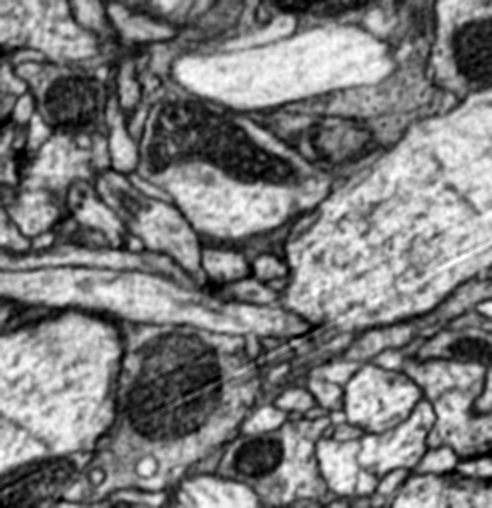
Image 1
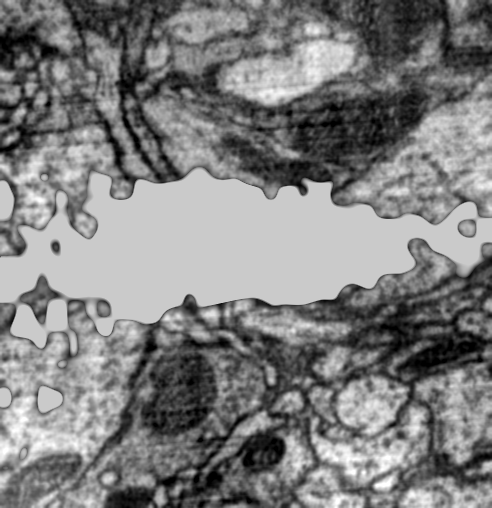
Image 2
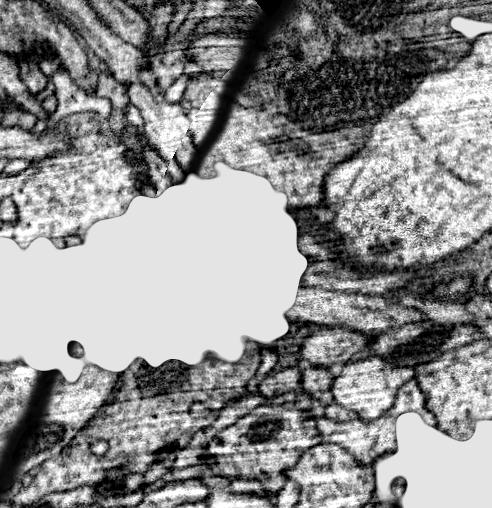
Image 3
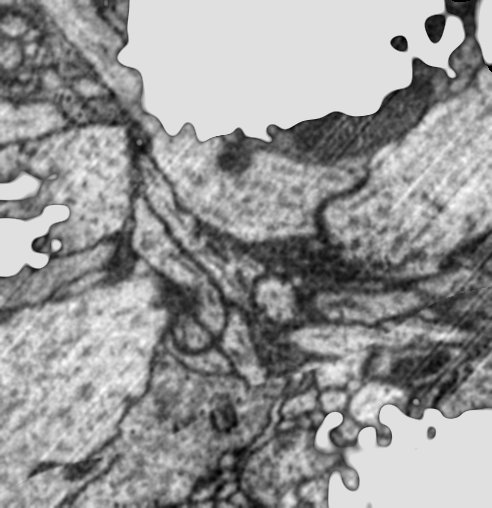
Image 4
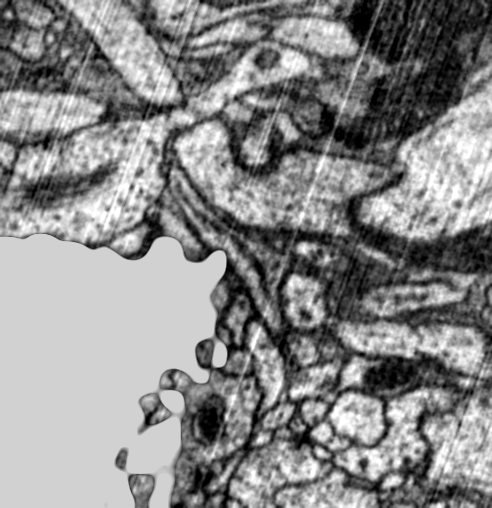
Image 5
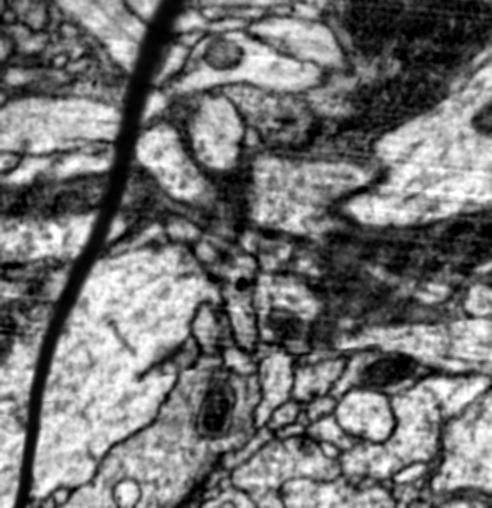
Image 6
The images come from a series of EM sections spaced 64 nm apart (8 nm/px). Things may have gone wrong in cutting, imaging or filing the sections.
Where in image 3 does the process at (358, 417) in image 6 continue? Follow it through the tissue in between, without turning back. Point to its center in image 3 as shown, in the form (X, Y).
(369, 387)

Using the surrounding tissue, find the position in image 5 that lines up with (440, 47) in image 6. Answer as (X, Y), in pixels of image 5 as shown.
(466, 46)

